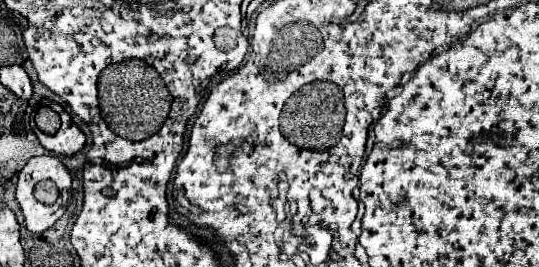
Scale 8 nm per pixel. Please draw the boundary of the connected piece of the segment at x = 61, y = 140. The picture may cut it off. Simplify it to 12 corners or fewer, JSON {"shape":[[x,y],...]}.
{"shape":[[67,112],[55,134],[35,128],[39,142],[57,156],[85,146],[83,132]]}

